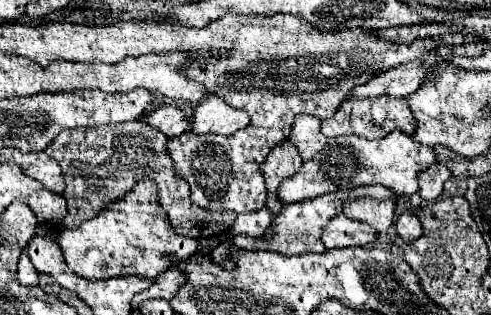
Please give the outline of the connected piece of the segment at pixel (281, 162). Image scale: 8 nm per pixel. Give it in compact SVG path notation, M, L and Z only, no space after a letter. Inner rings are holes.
M290 140L278 144L270 152L268 160L262 164L262 172L264 172L266 188L268 188L268 202L266 202L266 206L272 210L274 218L276 218L276 214L282 208L282 204L276 198L276 188L280 186L280 182L284 178L292 176L300 166L302 166L302 158L300 158L296 146Z

